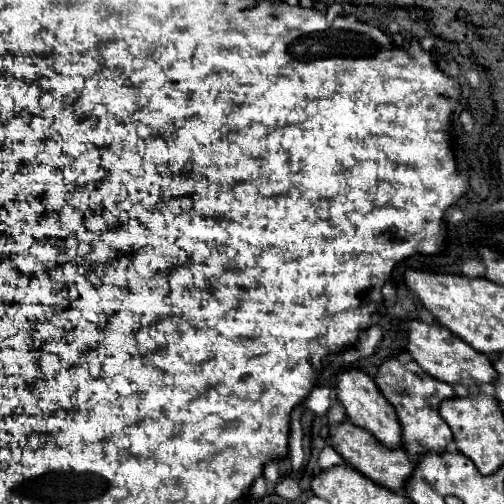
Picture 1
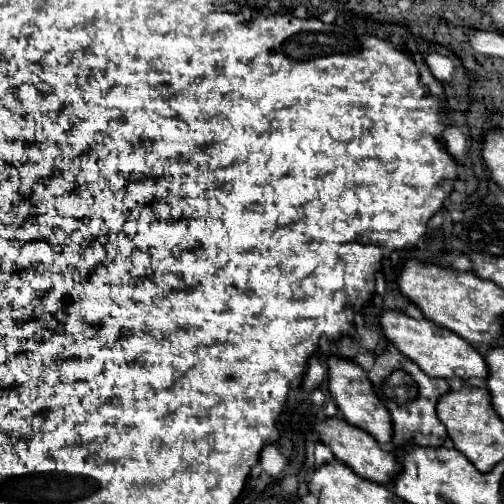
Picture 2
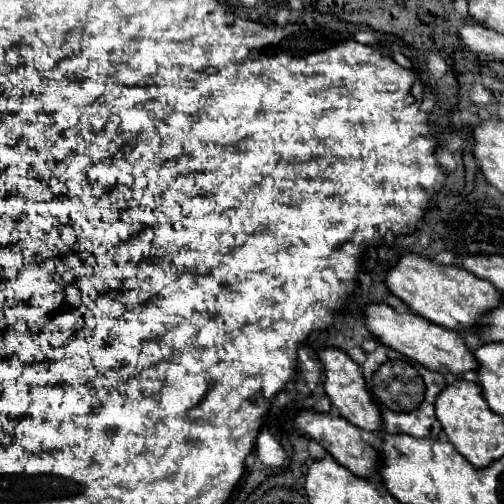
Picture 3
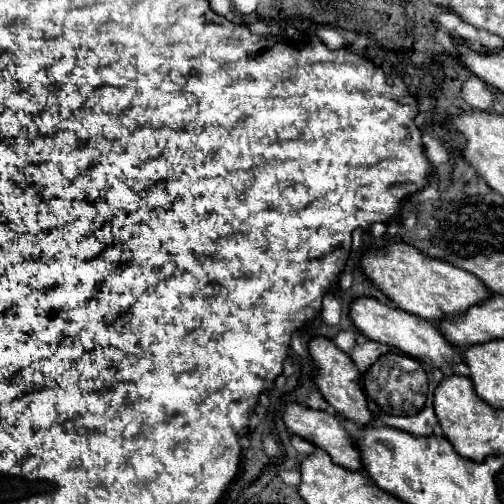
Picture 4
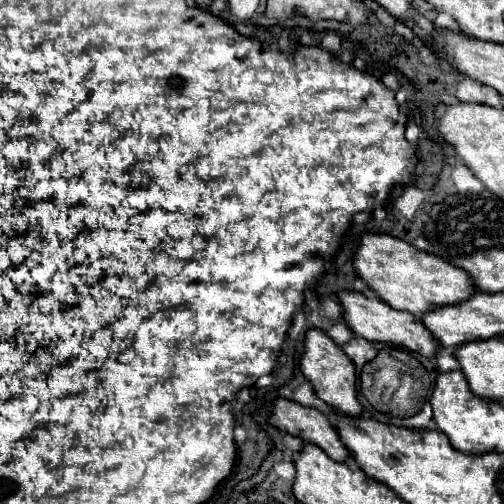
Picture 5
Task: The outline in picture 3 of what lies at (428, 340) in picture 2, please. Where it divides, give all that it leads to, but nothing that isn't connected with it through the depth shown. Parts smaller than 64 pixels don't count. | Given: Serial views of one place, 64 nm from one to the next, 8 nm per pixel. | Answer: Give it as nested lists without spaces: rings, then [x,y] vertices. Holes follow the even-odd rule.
[[[370,304],[366,308],[366,326],[368,330],[384,344],[390,346],[392,350],[404,354],[406,358],[422,364],[424,368],[440,374],[464,374],[470,370],[478,370],[478,362],[472,354],[472,350],[466,348],[464,336],[458,332],[452,332],[448,328],[442,328],[438,324],[432,324],[430,320],[418,316],[418,314],[402,314],[396,312],[394,308],[386,304]]]

